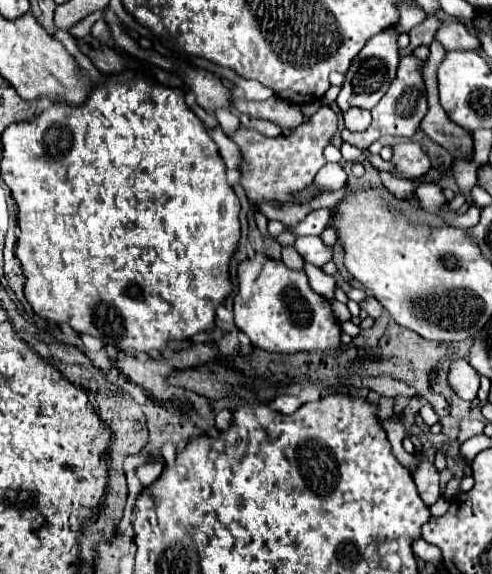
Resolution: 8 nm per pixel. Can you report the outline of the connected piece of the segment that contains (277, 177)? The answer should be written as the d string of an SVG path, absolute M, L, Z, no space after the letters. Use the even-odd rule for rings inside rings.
M322 105L312 119L304 121L298 129L294 129L290 135L278 135L278 137L264 137L260 131L240 125L230 139L238 145L242 163L240 163L240 185L246 191L246 197L260 205L264 201L278 201L278 203L298 203L302 191L308 191L310 195L318 195L320 191L314 187L314 177L320 171L322 165L326 165L326 159L322 155L324 147L330 143L332 135L338 129L338 115Z

